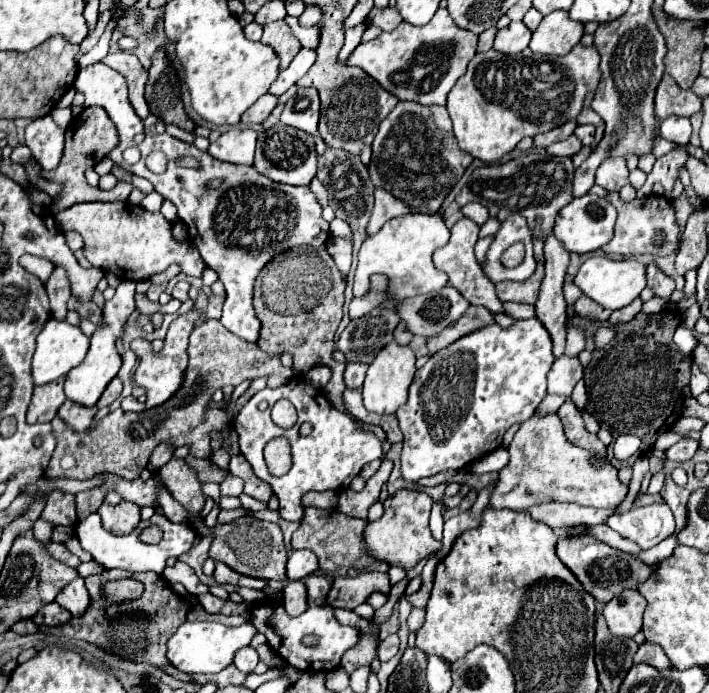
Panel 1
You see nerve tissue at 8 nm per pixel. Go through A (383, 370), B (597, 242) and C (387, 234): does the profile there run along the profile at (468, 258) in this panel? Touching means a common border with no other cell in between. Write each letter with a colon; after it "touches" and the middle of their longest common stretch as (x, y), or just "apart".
A: apart
B: apart
C: touches (433, 254)

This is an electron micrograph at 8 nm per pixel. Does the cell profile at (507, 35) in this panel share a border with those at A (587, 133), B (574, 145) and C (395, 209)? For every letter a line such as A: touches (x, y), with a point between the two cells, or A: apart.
A: apart
B: apart
C: apart

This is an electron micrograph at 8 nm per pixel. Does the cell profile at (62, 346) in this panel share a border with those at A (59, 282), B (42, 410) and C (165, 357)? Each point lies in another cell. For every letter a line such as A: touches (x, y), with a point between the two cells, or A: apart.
A: touches (57, 319)
B: touches (50, 381)
C: apart

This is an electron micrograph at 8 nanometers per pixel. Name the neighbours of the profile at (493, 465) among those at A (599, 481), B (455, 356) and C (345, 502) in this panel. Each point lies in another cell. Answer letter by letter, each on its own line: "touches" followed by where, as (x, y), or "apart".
A: touches (507, 462)
B: touches (485, 455)
C: apart

